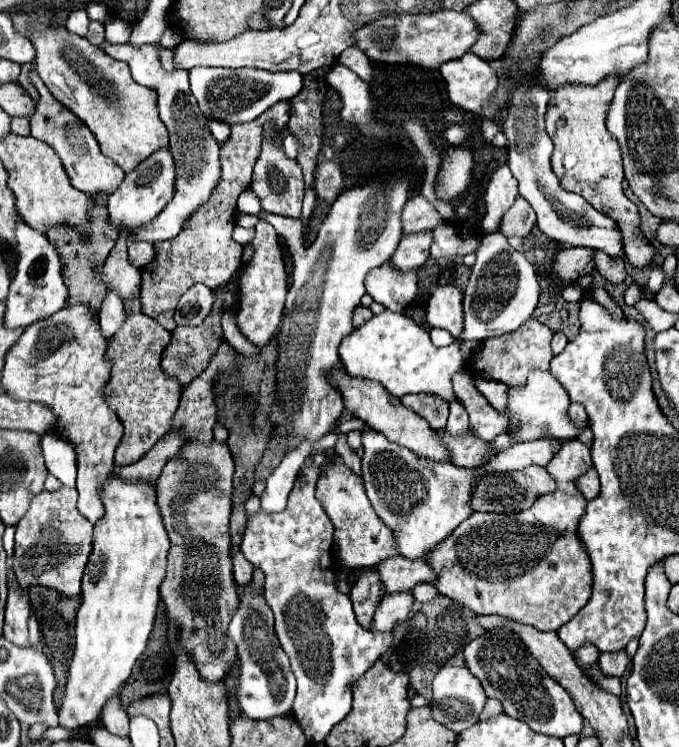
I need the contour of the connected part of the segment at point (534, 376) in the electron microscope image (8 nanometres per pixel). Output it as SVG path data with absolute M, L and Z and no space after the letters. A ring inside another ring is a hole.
M544 371L530 373L528 383L524 387L510 387L510 395L508 395L506 415L514 413L518 417L518 435L514 437L514 441L522 443L522 441L540 439L540 437L544 437L544 433L550 433L552 437L558 437L564 441L578 437L584 429L578 427L568 417L570 403L566 390L550 373L544 373Z

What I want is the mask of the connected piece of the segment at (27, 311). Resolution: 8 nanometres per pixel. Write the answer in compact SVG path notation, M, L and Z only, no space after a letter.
M22 219L16 225L16 239L18 239L18 265L16 275L10 283L10 293L6 297L6 313L4 313L4 327L6 329L26 329L42 319L48 319L52 313L66 305L68 289L60 275L60 257L56 247L48 243L44 235L30 229Z

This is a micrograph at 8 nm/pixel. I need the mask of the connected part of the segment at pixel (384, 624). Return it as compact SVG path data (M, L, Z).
M400 591L400 593L392 593L392 595L384 595L384 599L380 601L376 615L374 615L374 623L372 623L372 631L390 631L396 625L394 623L402 623L414 605L414 595L412 591Z

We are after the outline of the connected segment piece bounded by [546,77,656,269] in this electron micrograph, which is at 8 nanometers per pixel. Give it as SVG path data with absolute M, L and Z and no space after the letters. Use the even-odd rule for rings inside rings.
M610 77L594 87L582 87L582 85L560 87L554 93L554 105L546 113L546 131L548 135L552 135L552 141L554 141L552 167L554 167L554 173L562 179L562 187L582 195L596 211L610 215L610 219L614 219L622 235L622 251L626 259L634 267L644 269L654 263L656 249L642 235L638 207L624 195L624 189L622 189L624 169L622 169L620 145L606 129L608 109L610 109L612 95L618 83L620 79Z

